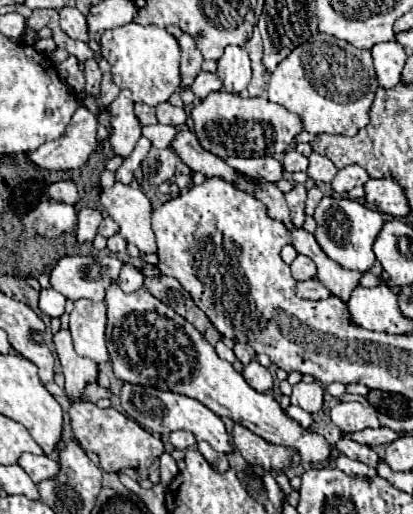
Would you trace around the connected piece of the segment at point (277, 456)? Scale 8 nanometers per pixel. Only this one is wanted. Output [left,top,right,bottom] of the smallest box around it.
[231,423,291,471]

